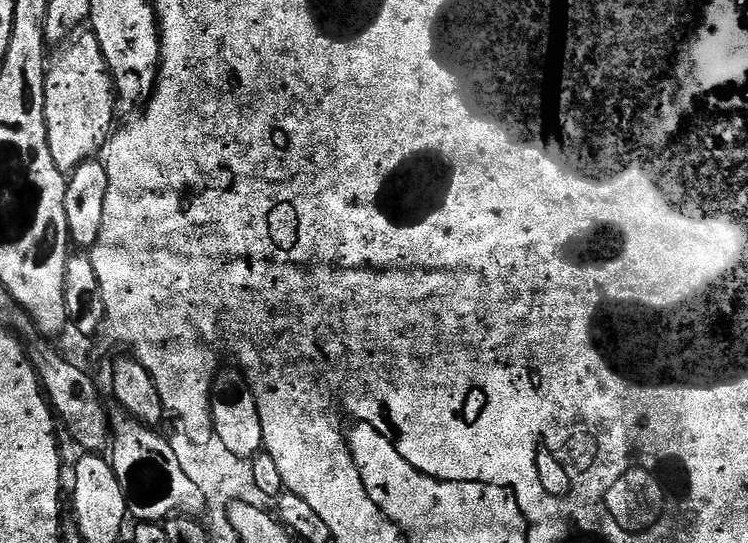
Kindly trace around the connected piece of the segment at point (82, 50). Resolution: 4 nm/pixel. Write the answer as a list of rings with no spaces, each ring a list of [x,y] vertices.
[[[90,30],[75,33],[59,49],[60,52],[51,57],[44,73],[44,113],[46,114],[46,138],[50,142],[50,154],[54,157],[54,166],[65,174],[71,174],[82,162],[99,157],[104,144],[114,131],[118,97],[116,83],[108,69],[106,58],[102,54],[102,46],[96,35]]]

